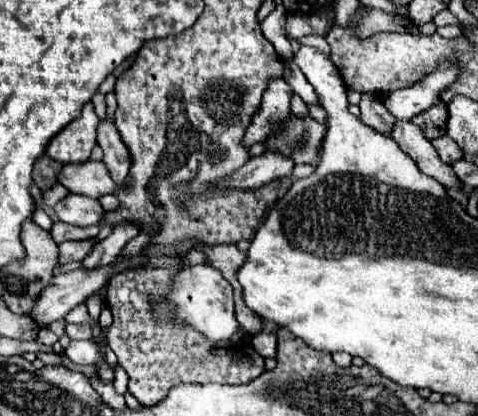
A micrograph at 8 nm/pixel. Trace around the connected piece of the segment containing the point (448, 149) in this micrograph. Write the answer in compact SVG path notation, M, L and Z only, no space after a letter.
M440 136L440 138L432 140L432 146L436 148L440 160L446 162L446 164L452 164L452 162L456 162L456 160L462 158L460 148L458 148L456 142L452 142L452 138L448 138L448 136Z

